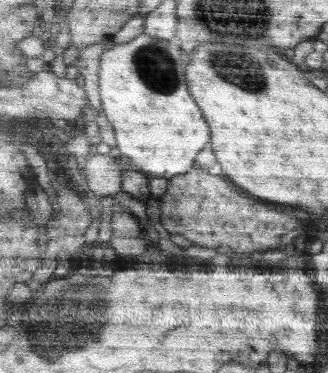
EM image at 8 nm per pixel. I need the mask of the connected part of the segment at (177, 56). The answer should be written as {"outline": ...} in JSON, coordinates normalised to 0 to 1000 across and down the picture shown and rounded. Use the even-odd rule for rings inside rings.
{"outline":[[[442,83],[409,107],[351,118],[348,129],[323,134],[314,145],[305,177],[305,247],[317,295],[335,311],[332,322],[341,322],[354,349],[348,357],[363,389],[357,410],[399,450],[415,440],[415,450],[402,453],[515,483],[579,461],[598,445],[604,413],[640,386],[640,332],[573,241],[567,188],[576,188],[579,161],[579,145],[543,107],[500,107],[445,91]]]}

